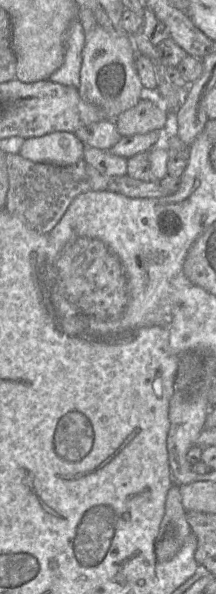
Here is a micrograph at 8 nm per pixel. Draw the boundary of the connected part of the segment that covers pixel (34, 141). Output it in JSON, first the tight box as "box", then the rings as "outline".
{"box":[19,131,84,166],"outline":[[[59,131],[24,139],[19,155],[33,162],[69,166],[83,159],[84,147],[73,133]]]}

